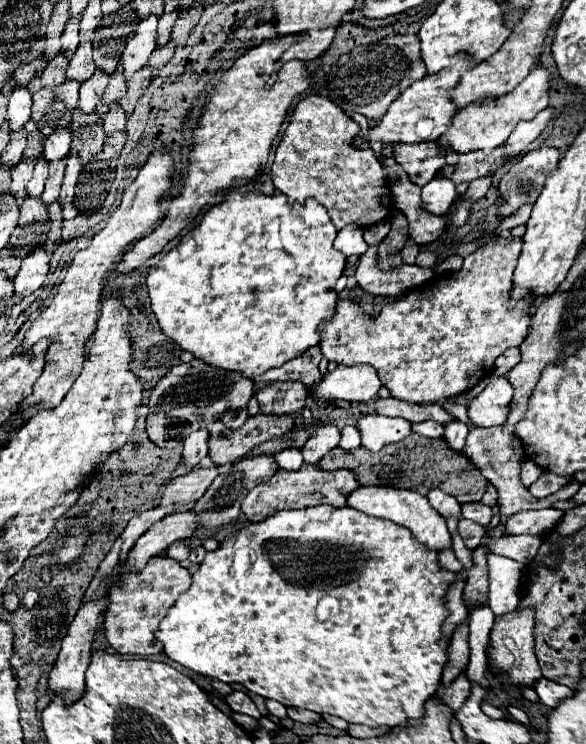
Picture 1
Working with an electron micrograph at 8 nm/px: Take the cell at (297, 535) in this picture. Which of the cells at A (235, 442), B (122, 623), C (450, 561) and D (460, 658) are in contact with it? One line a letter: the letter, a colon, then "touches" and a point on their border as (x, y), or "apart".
A: apart
B: touches (166, 614)
C: touches (444, 567)
D: touches (446, 662)

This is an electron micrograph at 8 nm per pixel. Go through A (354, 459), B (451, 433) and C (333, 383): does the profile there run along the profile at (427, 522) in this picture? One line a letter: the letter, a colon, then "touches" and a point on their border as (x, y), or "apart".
A: touches (395, 487)
B: apart
C: apart

